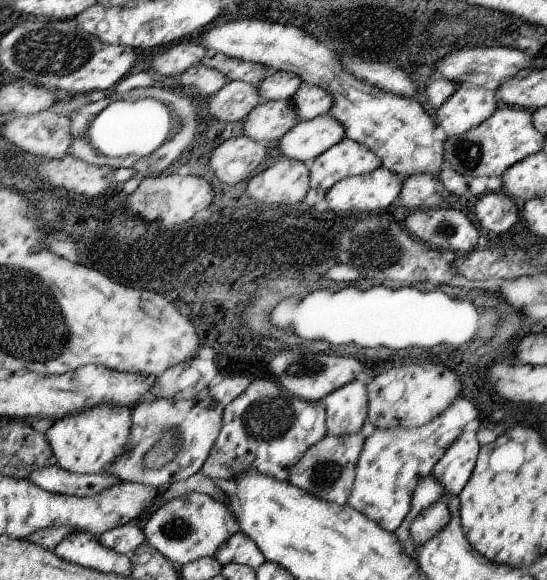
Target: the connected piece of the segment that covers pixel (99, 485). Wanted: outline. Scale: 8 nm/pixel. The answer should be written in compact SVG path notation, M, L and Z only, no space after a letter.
M57 465L41 469L41 471L33 471L27 477L27 481L39 487L41 491L47 491L53 495L67 495L67 497L91 497L119 483L119 479L115 479L113 475L105 475L105 473L77 475Z

